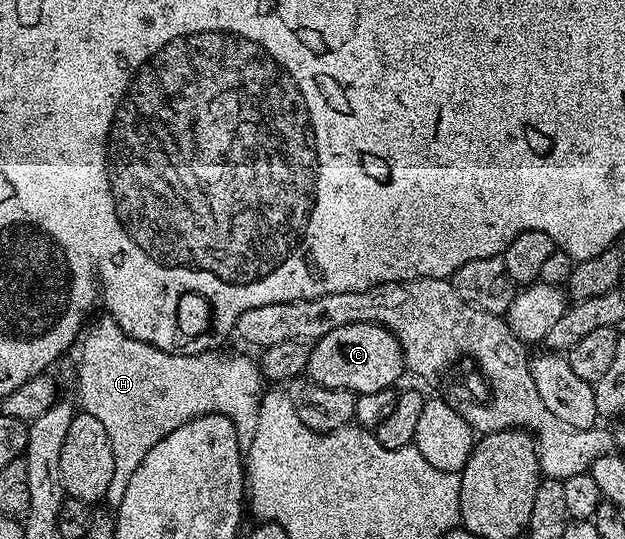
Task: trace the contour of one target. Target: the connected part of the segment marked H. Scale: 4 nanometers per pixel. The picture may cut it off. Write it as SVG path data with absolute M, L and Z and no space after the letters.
M104 315L101 318L101 321L93 320L87 326L82 344L79 346L79 408L94 415L94 419L98 419L102 427L106 427L106 435L110 435L110 447L114 451L114 479L110 479L110 487L106 487L106 495L103 498L109 505L109 510L115 511L120 508L122 495L126 495L126 483L130 483L130 475L138 471L138 463L146 459L146 451L150 451L154 443L170 435L170 431L182 427L184 423L190 423L192 419L211 413L229 417L236 425L241 450L246 451L250 447L254 431L258 431L260 399L266 392L265 382L260 376L260 366L253 358L251 361L248 357L219 357L219 352L216 351L195 355L167 353L126 335L113 317Z

